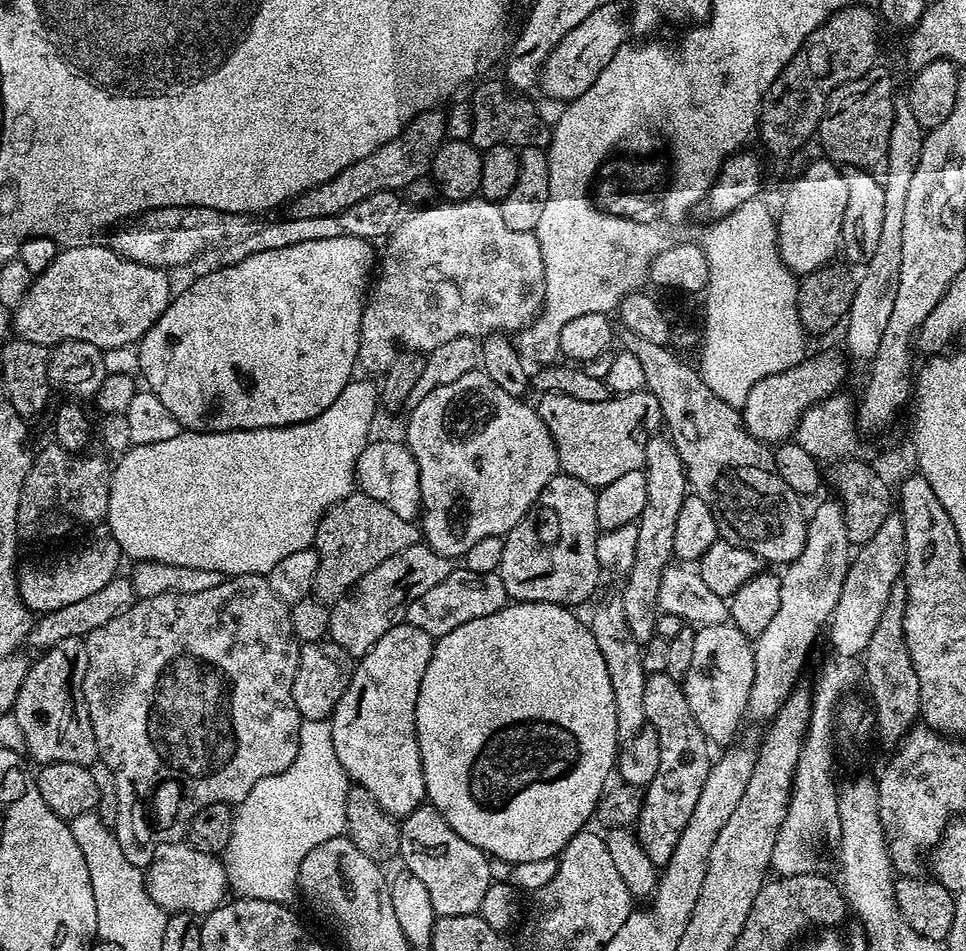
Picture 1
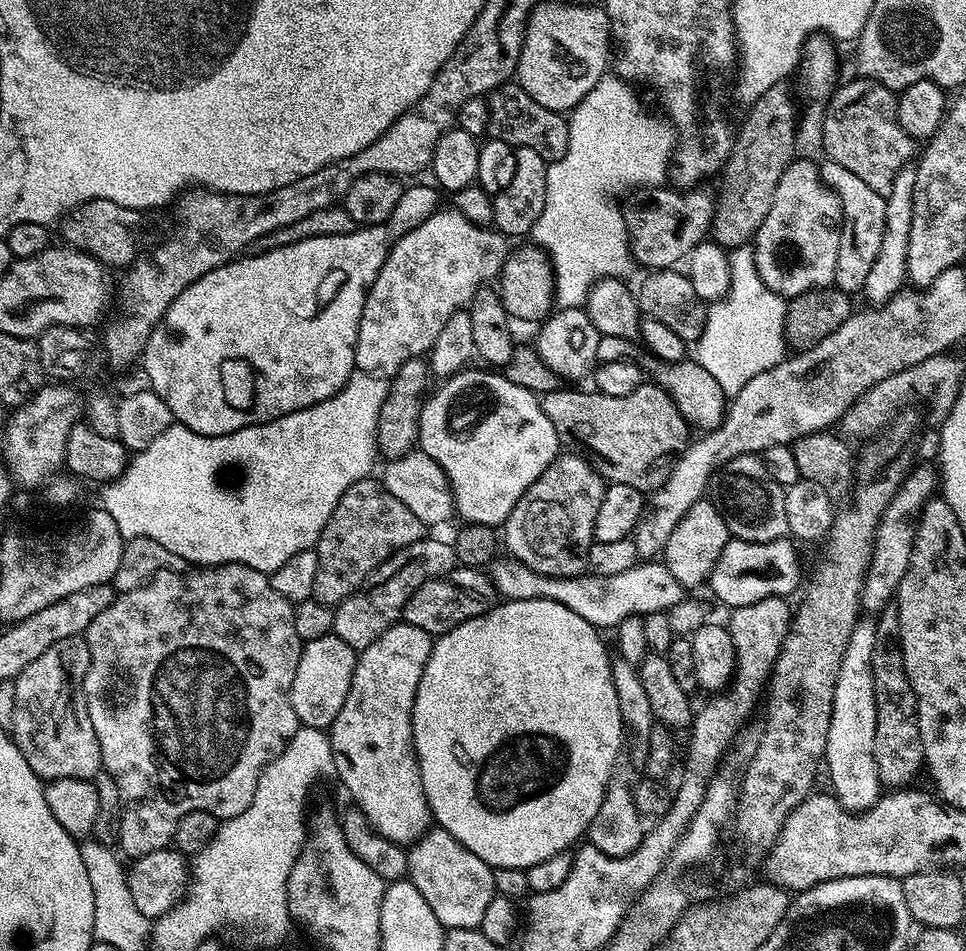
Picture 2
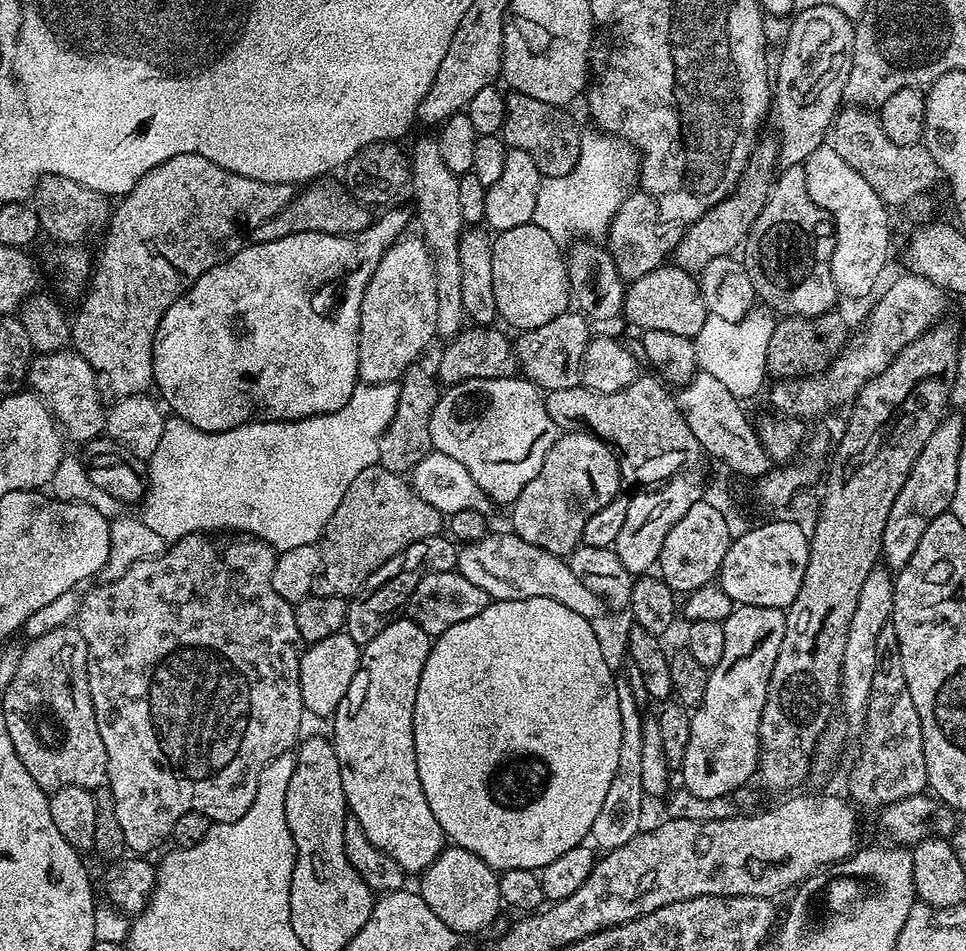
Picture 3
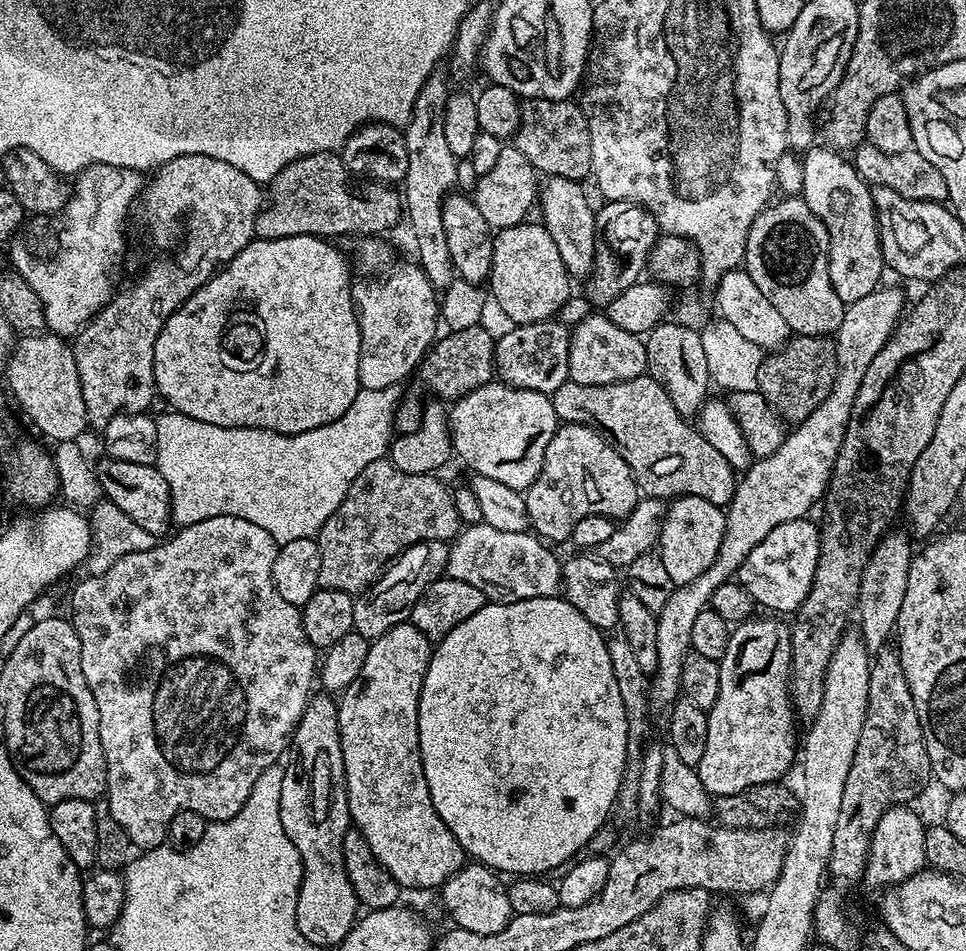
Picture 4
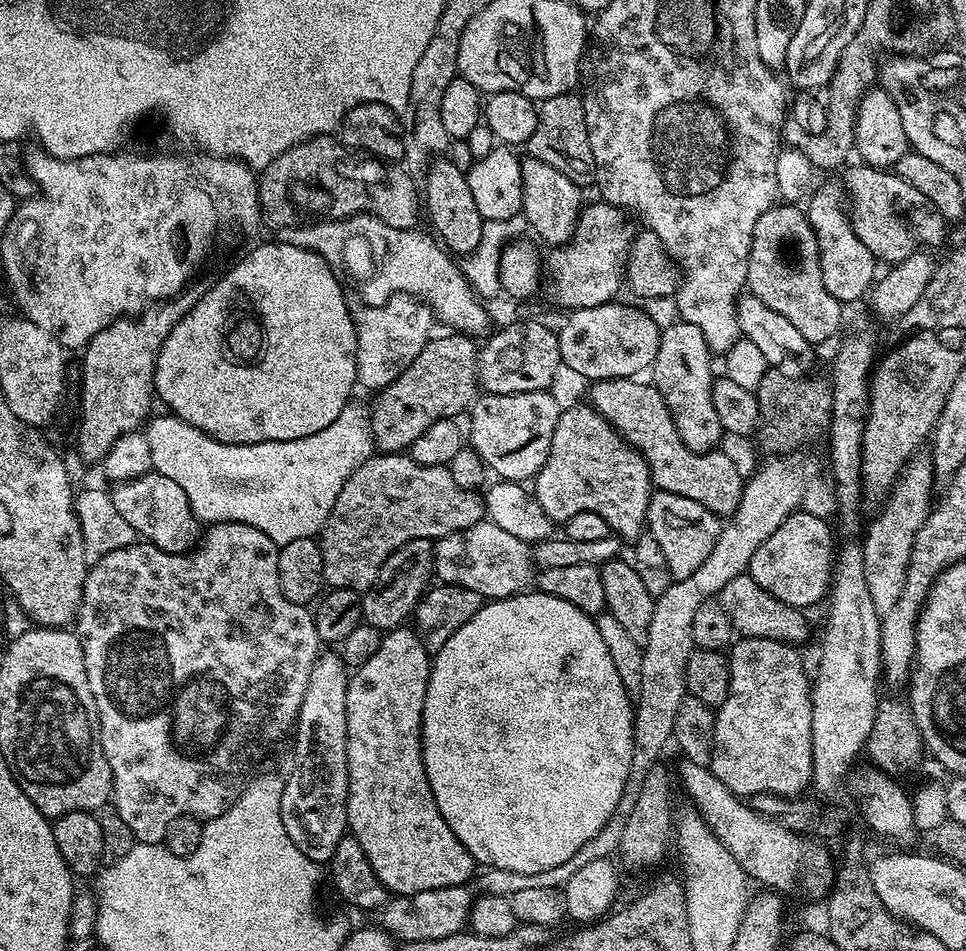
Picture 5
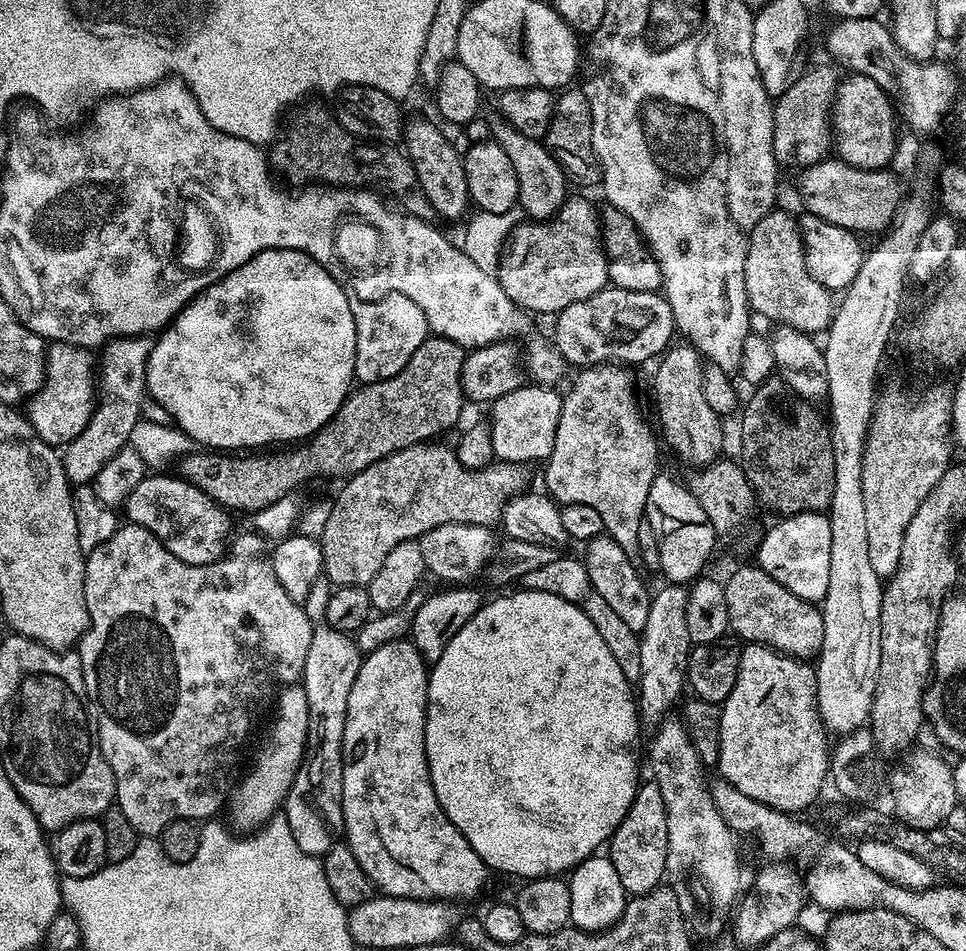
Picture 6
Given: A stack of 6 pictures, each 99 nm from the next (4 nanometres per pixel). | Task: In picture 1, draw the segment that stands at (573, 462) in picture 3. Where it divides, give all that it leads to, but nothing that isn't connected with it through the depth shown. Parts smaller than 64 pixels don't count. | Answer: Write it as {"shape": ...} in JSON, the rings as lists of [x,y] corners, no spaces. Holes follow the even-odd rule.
{"shape":[[[557,474],[552,477],[532,509],[503,537],[502,562],[498,571],[509,598],[516,602],[577,606],[586,603],[595,594],[602,577],[596,553],[596,494],[597,489],[586,482],[578,482],[578,478],[573,476]]]}

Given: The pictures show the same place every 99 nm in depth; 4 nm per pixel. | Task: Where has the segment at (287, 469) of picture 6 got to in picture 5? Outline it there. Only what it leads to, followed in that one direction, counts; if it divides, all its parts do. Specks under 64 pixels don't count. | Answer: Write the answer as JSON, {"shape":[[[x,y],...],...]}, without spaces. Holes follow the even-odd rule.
{"shape":[[[448,334],[433,335],[422,354],[390,382],[390,386],[375,393],[376,401],[370,404],[372,422],[372,442],[381,453],[400,454],[411,449],[412,443],[434,422],[459,417],[459,412],[467,413],[478,399],[476,366],[478,344],[471,336]]]}

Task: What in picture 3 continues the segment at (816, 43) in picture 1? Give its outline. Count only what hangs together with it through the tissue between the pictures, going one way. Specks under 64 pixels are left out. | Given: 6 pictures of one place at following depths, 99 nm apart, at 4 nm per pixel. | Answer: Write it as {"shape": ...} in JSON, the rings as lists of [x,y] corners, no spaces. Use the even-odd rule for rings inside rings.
{"shape":[[[756,162],[749,163],[748,167],[744,169],[744,179],[737,184],[732,195],[726,197],[722,202],[715,204],[701,220],[695,221],[695,223],[681,235],[678,243],[674,245],[674,264],[688,273],[699,274],[704,271],[704,267],[714,258],[735,253],[737,251],[735,248],[738,247],[743,240],[745,243],[745,241],[751,237],[752,227],[766,206],[769,191],[770,180],[768,184],[767,170],[759,168]]]}

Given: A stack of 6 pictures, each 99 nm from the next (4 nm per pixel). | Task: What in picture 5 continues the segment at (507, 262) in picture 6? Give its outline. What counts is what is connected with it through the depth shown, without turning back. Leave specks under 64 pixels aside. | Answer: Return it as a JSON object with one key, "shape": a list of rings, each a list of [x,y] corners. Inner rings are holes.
{"shape":[[[599,202],[600,204],[585,203],[576,219],[576,230],[567,244],[562,244],[551,249],[546,256],[546,284],[552,287],[552,296],[564,307],[564,310],[589,308],[613,303],[620,292],[620,287],[626,284],[626,265],[628,252],[632,248],[634,228],[628,225],[629,217],[625,209],[617,208],[614,204]]]}

